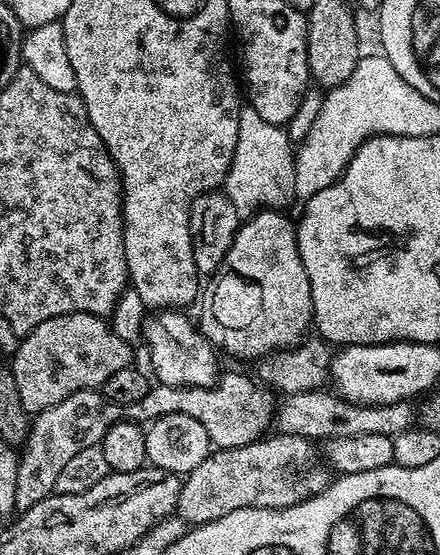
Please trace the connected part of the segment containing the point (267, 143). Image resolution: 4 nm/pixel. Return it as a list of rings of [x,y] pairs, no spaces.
[[[249,105],[240,108],[237,144],[224,179],[223,192],[236,206],[241,219],[252,217],[264,209],[283,209],[292,199],[296,189],[295,149],[286,130],[262,120]]]

